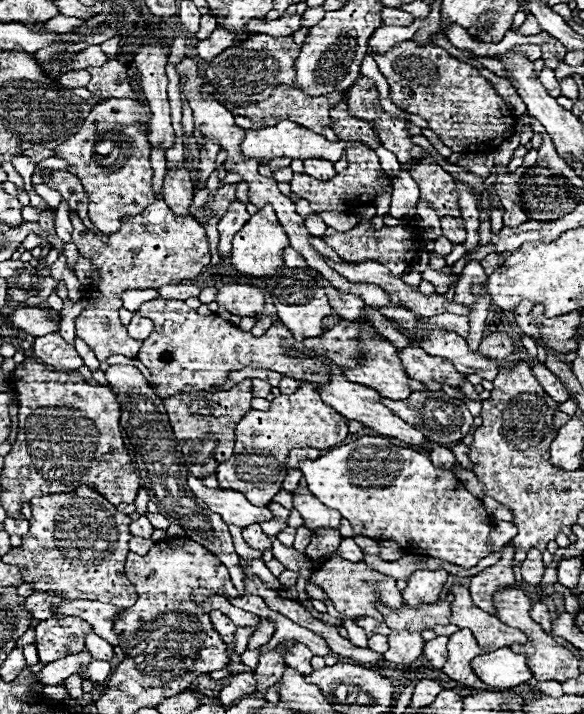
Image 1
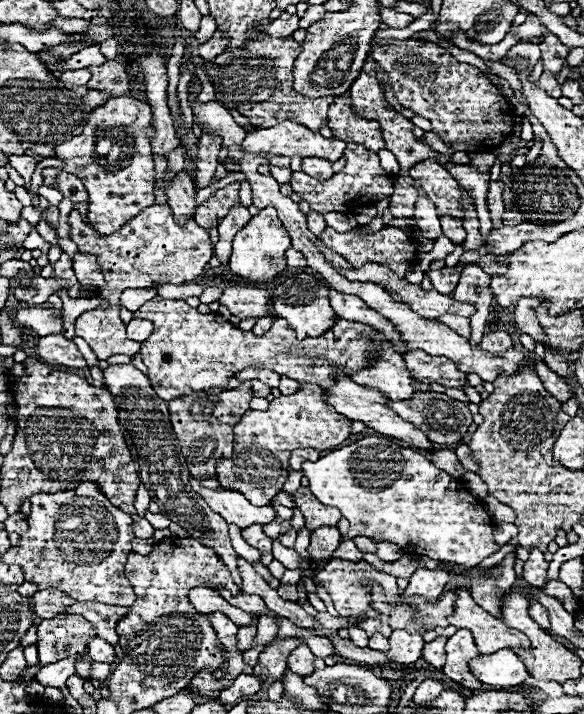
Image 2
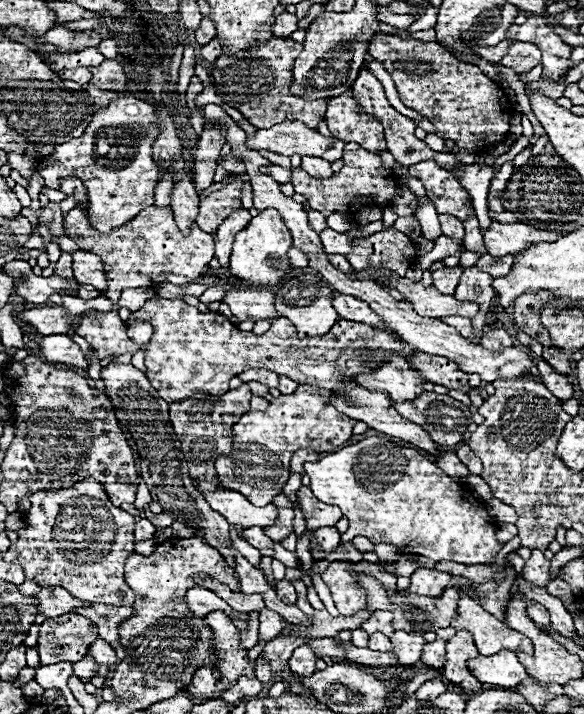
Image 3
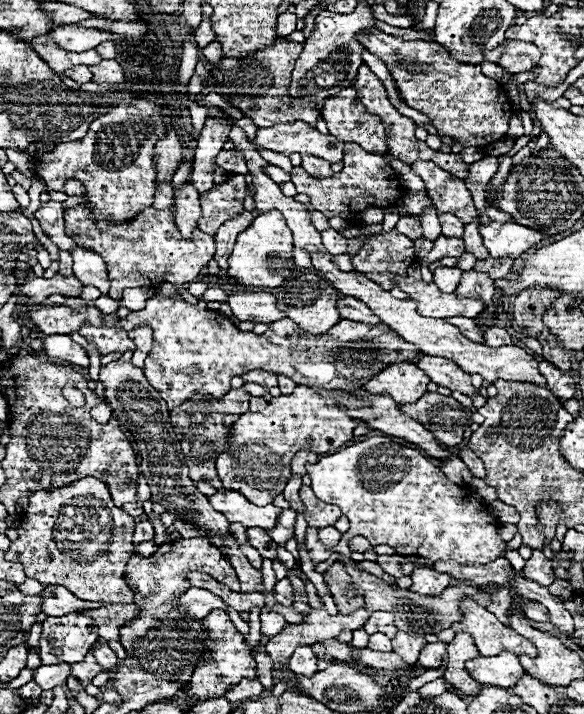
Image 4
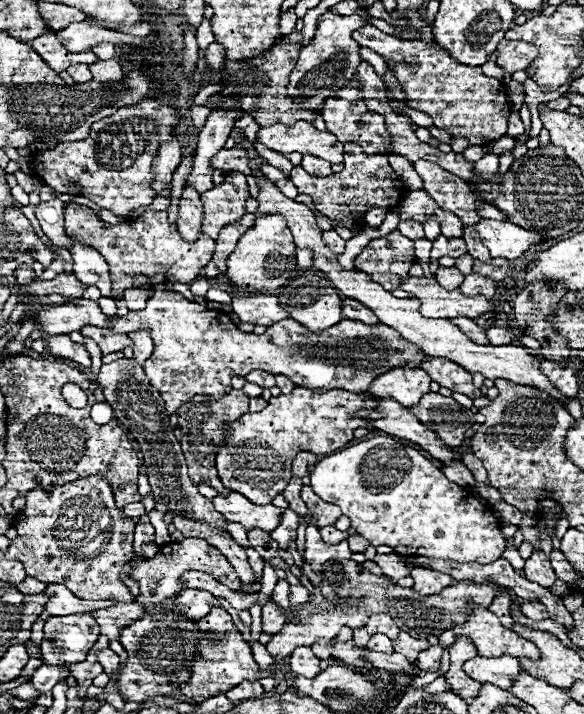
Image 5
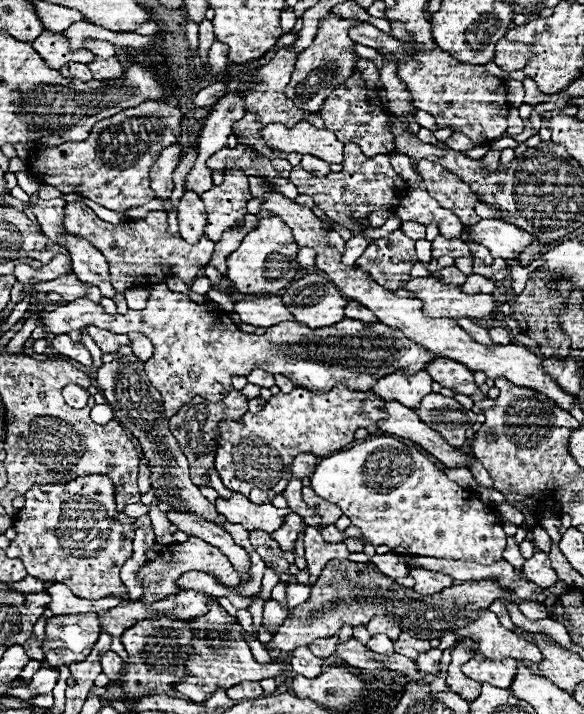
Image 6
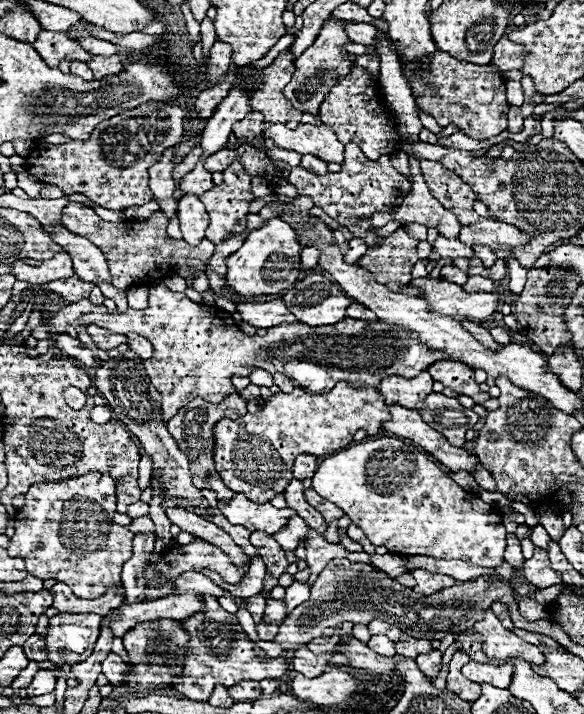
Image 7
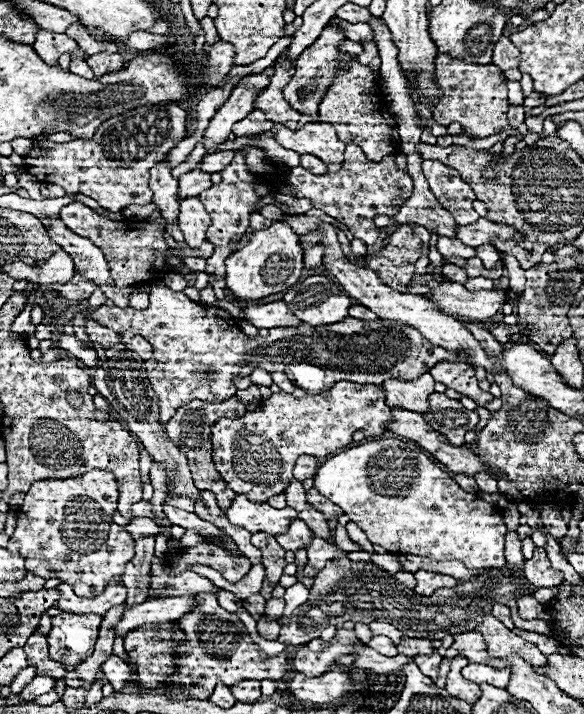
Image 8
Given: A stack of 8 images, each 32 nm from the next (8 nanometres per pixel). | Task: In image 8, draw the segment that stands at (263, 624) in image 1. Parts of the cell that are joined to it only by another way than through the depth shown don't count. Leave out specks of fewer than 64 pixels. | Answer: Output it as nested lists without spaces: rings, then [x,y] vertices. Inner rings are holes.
[[[270,598],[266,600],[266,618],[270,620],[278,620],[284,612],[284,598]]]

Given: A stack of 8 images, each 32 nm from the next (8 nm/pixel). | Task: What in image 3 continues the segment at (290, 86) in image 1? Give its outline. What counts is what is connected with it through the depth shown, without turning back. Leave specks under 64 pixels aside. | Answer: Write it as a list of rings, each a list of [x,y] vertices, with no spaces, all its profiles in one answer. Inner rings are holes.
[[[274,38],[258,48],[242,52],[238,56],[220,56],[210,70],[212,84],[218,90],[218,96],[238,108],[254,126],[270,128],[284,120],[300,120],[310,128],[316,128],[320,120],[324,120],[326,100],[302,100],[300,96],[290,94],[292,84],[292,64],[300,56],[302,44],[296,44],[288,38]]]

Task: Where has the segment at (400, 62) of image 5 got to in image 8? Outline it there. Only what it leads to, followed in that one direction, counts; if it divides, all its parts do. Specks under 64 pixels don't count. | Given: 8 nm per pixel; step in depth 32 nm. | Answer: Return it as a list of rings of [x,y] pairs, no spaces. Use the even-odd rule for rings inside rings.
[[[338,20],[334,22],[348,40],[354,40],[354,42],[360,42],[360,40],[366,40],[366,42],[372,42],[372,28],[364,22],[358,22],[358,24],[350,24],[350,22],[344,22],[344,20]],[[436,56],[436,82],[442,86],[442,100],[434,106],[434,120],[442,126],[460,122],[466,132],[472,132],[476,138],[486,138],[502,130],[506,120],[508,102],[508,80],[502,70],[494,64],[466,64],[462,60],[450,60],[450,56]]]

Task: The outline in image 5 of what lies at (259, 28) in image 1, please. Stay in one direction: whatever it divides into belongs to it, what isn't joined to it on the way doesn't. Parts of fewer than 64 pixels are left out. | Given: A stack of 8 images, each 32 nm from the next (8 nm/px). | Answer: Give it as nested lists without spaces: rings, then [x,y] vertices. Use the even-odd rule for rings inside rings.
[[[282,12],[280,14],[280,32],[282,32],[282,36],[286,36],[286,34],[290,34],[292,30],[294,30],[294,26],[296,26],[296,14],[292,14],[292,12]]]

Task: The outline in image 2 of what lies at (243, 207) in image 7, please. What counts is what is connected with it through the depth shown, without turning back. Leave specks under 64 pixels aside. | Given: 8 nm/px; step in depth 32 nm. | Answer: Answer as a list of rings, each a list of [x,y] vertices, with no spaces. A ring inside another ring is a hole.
[[[234,182],[222,190],[216,190],[206,202],[202,202],[194,216],[194,220],[200,224],[200,228],[204,228],[204,230],[216,228],[216,224],[222,220],[222,216],[226,216],[230,212],[230,208],[240,204],[238,190],[240,190],[240,182]]]

